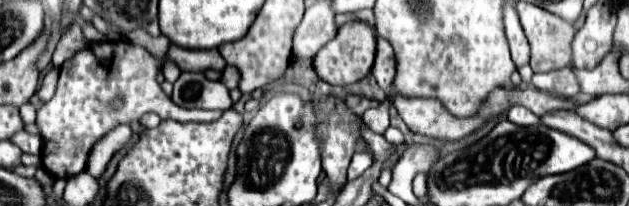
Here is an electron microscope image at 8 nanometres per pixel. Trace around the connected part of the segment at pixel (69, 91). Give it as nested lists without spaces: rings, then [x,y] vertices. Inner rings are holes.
[[[103,42],[103,44],[89,44],[85,50],[81,50],[79,54],[75,54],[71,60],[67,60],[61,70],[59,70],[59,82],[57,82],[57,90],[55,96],[43,104],[41,110],[37,110],[37,126],[41,130],[43,140],[43,150],[41,162],[51,176],[55,178],[71,178],[77,176],[85,170],[87,166],[87,158],[89,152],[93,148],[93,144],[111,128],[115,128],[117,124],[131,124],[131,122],[139,122],[139,118],[145,112],[163,112],[163,120],[171,118],[177,122],[213,122],[217,118],[221,118],[223,112],[219,110],[202,110],[190,108],[186,110],[177,104],[173,104],[165,92],[161,90],[159,82],[155,80],[159,70],[163,66],[163,60],[155,58],[153,54],[149,54],[145,48],[129,44],[129,42]],[[121,98],[123,104],[119,108],[113,108],[113,102]]]

